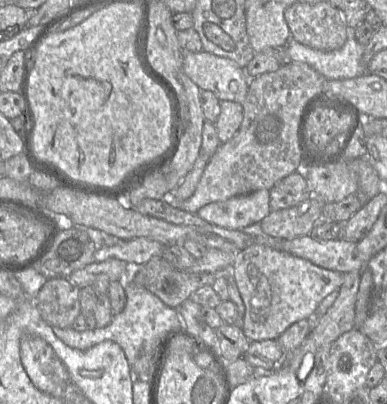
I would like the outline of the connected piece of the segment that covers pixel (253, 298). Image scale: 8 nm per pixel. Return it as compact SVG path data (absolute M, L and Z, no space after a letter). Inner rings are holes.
M253 244L235 254L231 267L245 305L242 330L252 341L277 340L292 324L313 319L321 301L339 290L344 275L263 244Z

